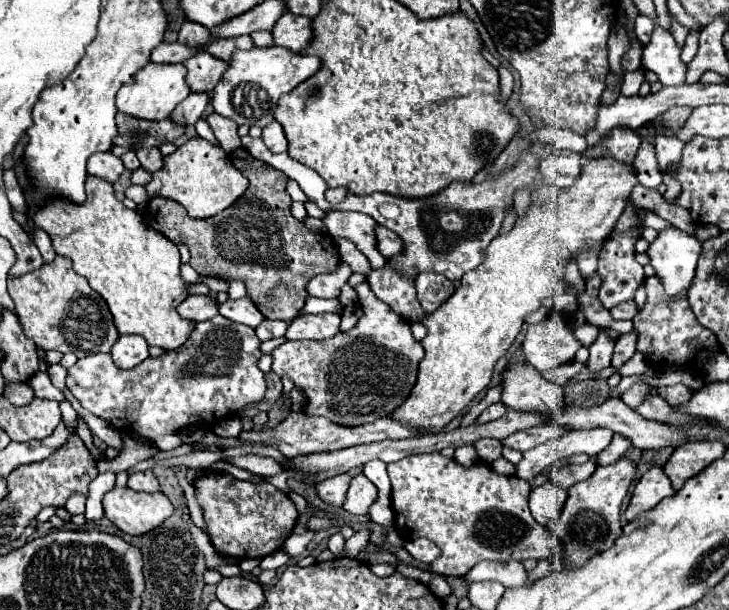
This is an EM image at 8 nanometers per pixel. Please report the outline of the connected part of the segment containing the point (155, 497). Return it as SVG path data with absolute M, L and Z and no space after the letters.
M128 487L110 489L104 495L102 505L104 517L128 535L148 533L174 513L174 507L164 493L138 493Z

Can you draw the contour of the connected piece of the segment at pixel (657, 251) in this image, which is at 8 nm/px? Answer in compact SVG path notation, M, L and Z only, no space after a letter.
M680 229L660 231L658 239L650 243L650 265L656 269L668 297L674 299L688 293L696 273L698 255L700 241Z

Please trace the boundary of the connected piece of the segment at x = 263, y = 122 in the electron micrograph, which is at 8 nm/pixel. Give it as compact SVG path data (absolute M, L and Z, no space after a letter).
M264 47L250 51L234 51L226 73L214 87L212 105L218 115L234 119L238 125L266 127L274 121L274 105L280 95L292 91L302 81L312 77L320 69L320 59L310 55L298 55L282 47Z

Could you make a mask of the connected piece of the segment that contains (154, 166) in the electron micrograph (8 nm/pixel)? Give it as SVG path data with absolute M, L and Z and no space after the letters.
M154 147L154 149L138 149L136 155L138 155L138 159L140 159L142 169L146 169L146 171L150 171L150 173L162 169L162 165L164 165L164 159L162 159L158 147Z

